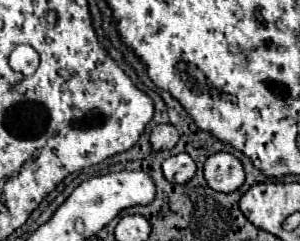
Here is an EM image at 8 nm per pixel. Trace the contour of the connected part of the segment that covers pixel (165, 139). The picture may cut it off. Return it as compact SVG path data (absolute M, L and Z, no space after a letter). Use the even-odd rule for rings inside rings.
M157 125L151 135L149 135L149 141L151 141L151 147L155 151L161 151L161 149L173 149L177 145L177 129L173 125Z

